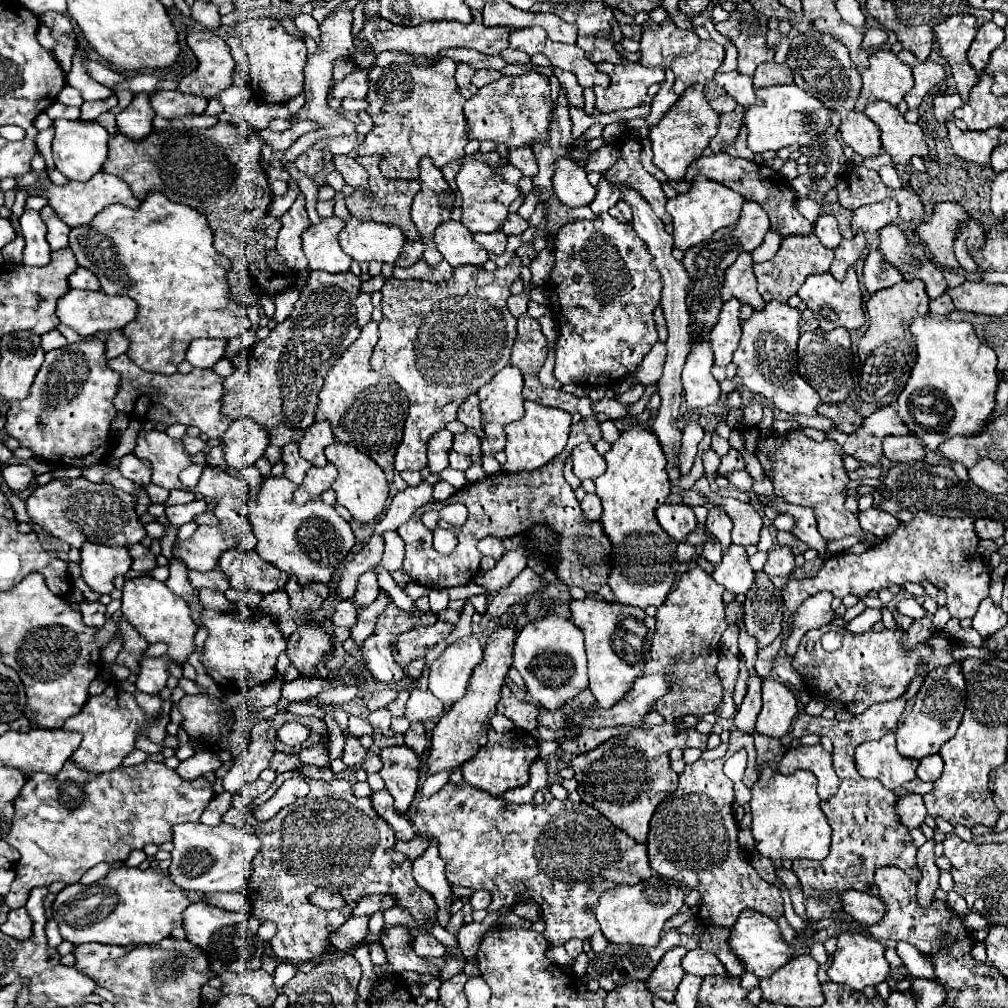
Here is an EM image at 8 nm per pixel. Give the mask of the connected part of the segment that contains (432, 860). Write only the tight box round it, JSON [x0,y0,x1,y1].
[413,840,453,928]

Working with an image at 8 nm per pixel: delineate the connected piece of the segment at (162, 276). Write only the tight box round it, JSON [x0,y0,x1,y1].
[69,194,251,374]

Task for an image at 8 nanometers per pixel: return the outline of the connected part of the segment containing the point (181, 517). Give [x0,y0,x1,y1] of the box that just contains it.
[165,500,207,526]

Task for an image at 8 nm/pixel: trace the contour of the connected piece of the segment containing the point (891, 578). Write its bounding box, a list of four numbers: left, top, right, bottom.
[783,512,991,620]

